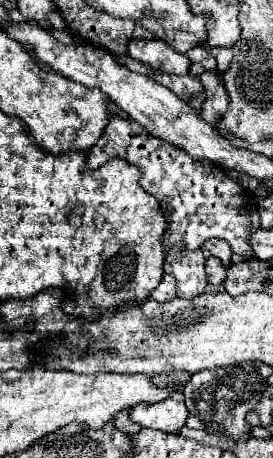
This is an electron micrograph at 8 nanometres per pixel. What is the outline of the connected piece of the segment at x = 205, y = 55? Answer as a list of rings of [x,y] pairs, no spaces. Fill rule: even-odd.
[[[203,46],[193,48],[191,52],[187,52],[187,56],[191,60],[191,72],[189,74],[195,76],[195,78],[199,78],[201,72],[211,72],[211,70],[217,68],[215,56],[207,48],[203,48]]]

